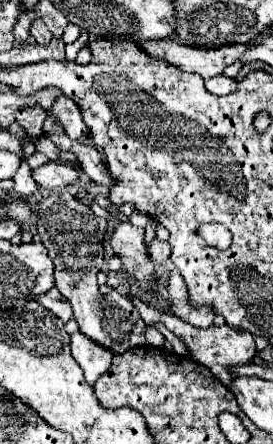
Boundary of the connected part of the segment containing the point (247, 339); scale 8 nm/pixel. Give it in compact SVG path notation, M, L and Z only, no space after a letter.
M165 315L165 325L169 331L173 331L189 349L191 353L191 359L197 361L199 365L205 365L215 379L219 379L223 385L231 385L233 381L233 375L227 371L227 367L231 365L245 365L249 363L257 351L255 351L255 341L251 337L251 333L239 333L237 329L229 327L229 325L223 325L223 327L207 327L207 329L197 329L185 321L181 321L179 317L175 315Z

